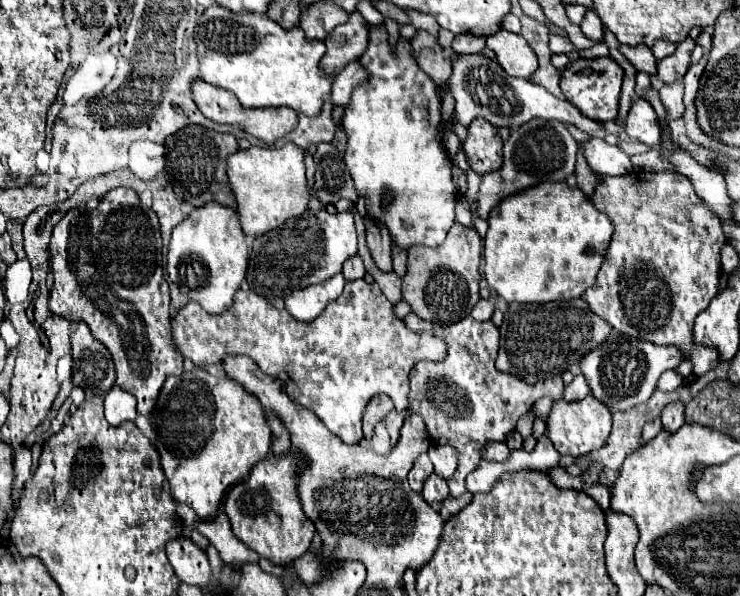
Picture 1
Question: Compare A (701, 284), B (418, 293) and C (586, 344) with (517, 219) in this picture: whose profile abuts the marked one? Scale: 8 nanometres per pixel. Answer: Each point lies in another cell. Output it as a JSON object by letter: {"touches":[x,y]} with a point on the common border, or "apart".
{"A":{"touches":[608,242]},"B":{"touches":[481,265]},"C":{"touches":[545,302]}}

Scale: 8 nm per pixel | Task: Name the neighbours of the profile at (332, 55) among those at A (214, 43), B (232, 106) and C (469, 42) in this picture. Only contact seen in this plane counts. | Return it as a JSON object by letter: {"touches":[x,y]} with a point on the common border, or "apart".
{"A":{"touches":[320,62]},"B":"apart","C":"apart"}

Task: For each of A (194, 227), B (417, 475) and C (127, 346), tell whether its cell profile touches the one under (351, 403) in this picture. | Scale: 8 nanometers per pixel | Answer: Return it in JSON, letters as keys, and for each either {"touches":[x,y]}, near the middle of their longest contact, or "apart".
{"A":{"touches":[217,313]},"B":"apart","C":{"touches":[171,340]}}

